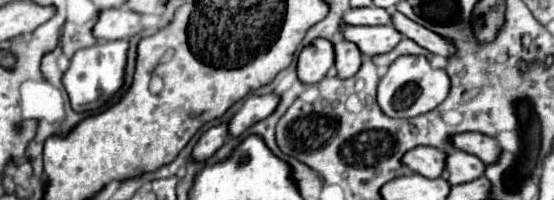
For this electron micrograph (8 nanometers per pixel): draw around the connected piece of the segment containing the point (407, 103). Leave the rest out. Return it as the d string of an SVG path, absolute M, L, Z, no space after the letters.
M400 56L378 84L378 104L390 118L412 118L434 110L450 92L450 76L444 68L432 68L426 56Z

